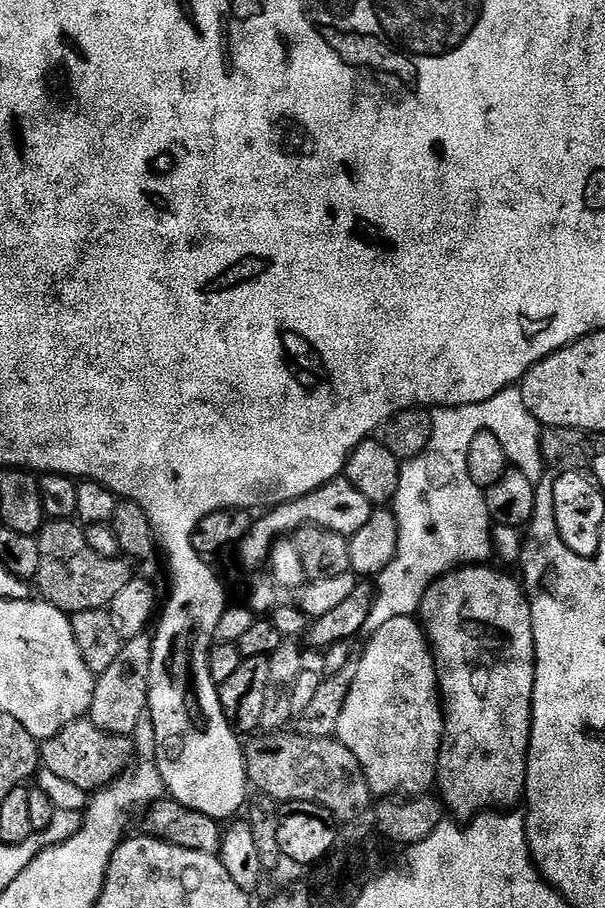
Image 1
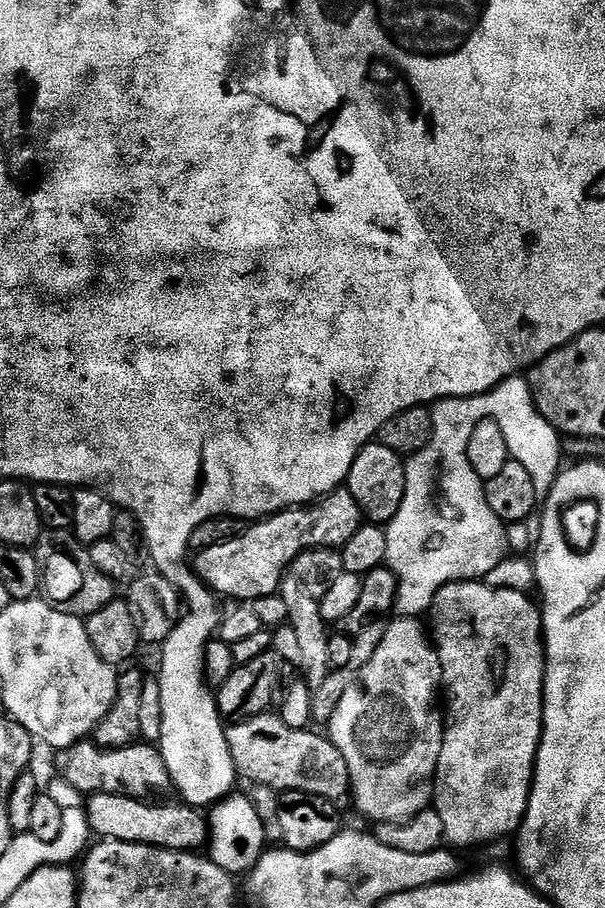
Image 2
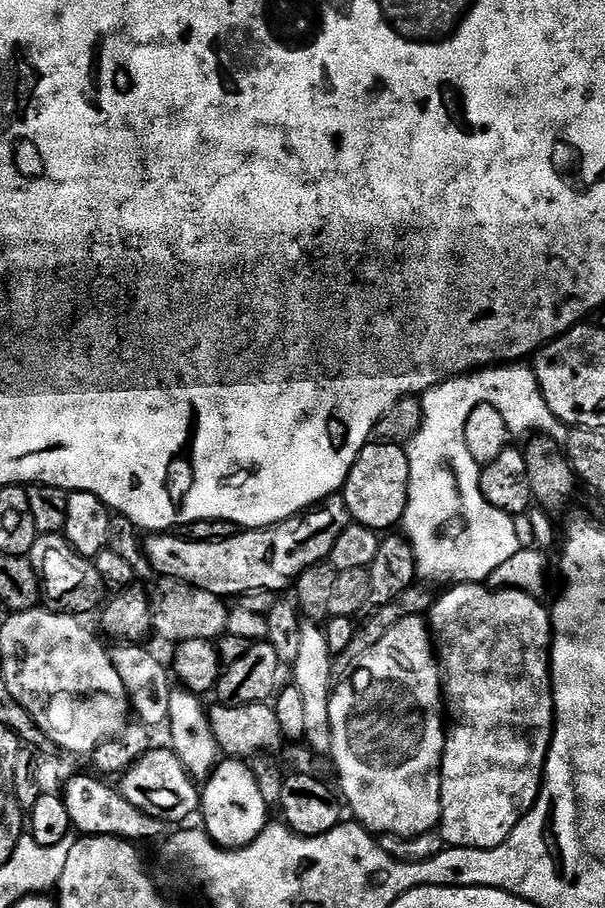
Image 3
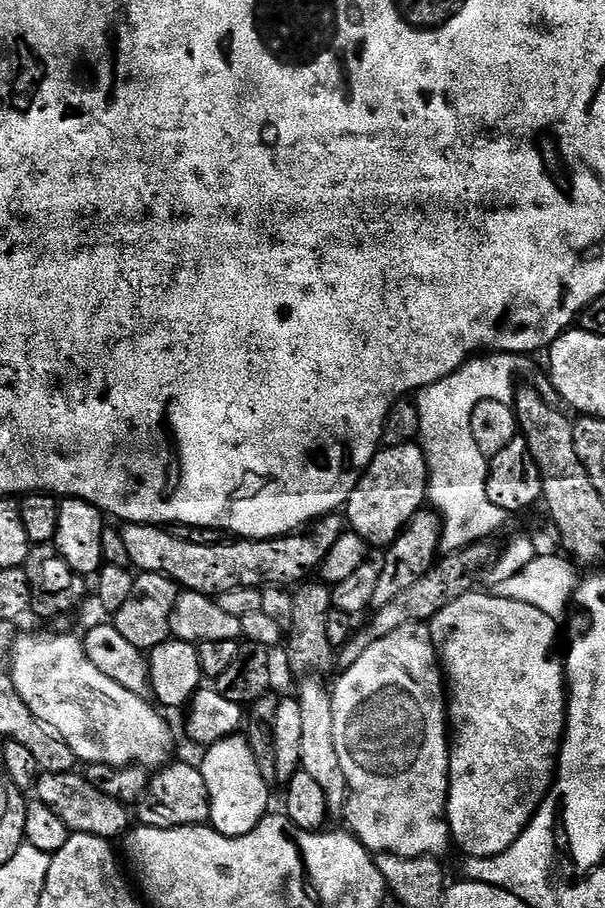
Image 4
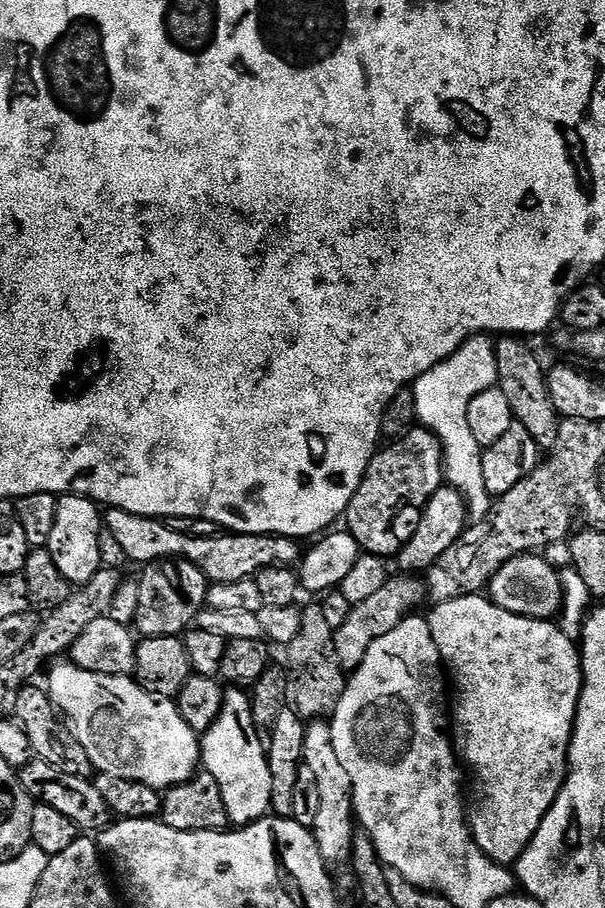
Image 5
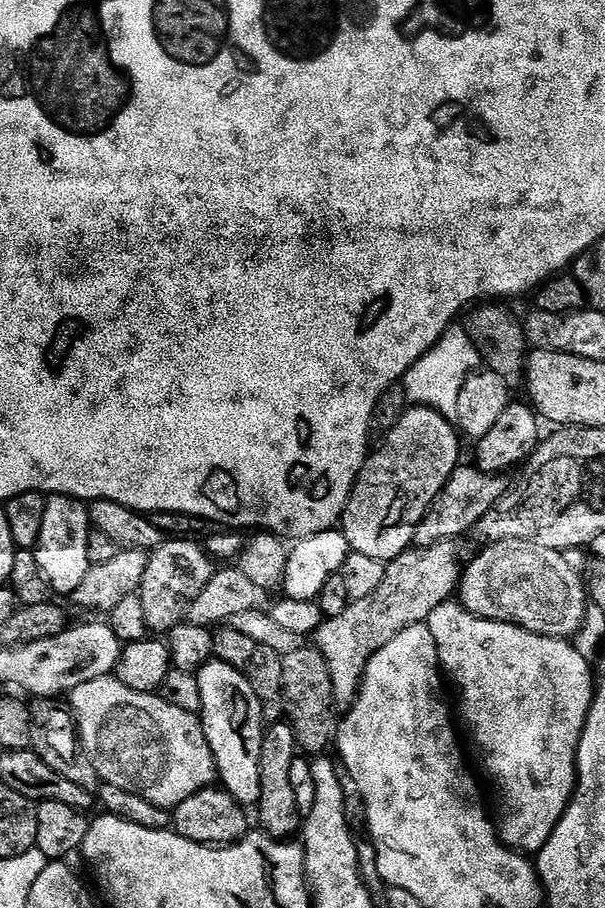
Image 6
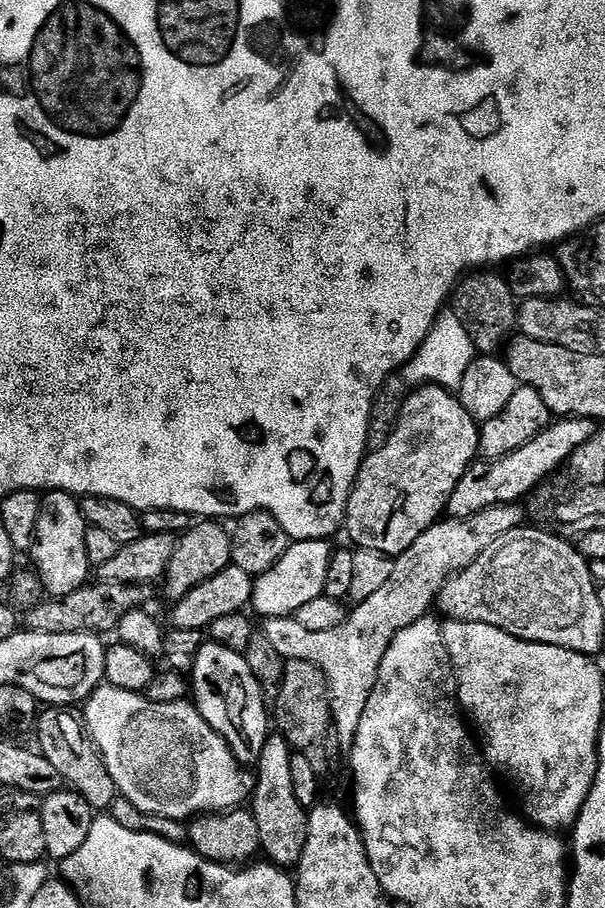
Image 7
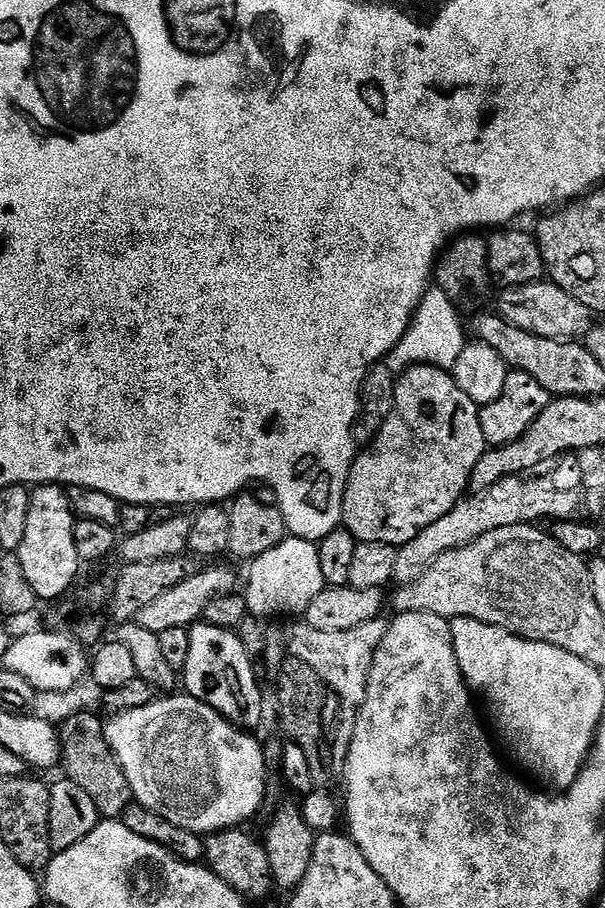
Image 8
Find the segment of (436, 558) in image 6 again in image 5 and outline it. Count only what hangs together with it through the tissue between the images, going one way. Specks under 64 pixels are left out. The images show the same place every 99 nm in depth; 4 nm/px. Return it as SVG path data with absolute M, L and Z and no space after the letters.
M412 574L393 575L384 583L382 590L377 590L371 598L366 598L366 602L353 607L346 622L335 631L336 649L342 667L355 670L362 658L366 658L366 650L370 650L370 646L374 646L374 642L382 638L382 634L390 634L390 630L402 623L404 617L413 615L419 609L416 607L422 602L425 603L425 585L416 580L419 579Z

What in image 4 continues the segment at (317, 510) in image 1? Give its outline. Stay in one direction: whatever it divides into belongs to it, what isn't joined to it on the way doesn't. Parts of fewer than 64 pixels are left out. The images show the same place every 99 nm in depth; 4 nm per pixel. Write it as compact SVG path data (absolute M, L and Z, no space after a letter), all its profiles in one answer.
M343 515L319 516L306 530L297 530L287 536L273 536L271 540L232 538L229 544L195 544L175 536L175 531L154 524L125 523L120 528L122 540L131 560L131 567L140 572L163 572L185 589L215 597L235 588L295 585L304 582L319 569L330 554L334 542L346 530Z

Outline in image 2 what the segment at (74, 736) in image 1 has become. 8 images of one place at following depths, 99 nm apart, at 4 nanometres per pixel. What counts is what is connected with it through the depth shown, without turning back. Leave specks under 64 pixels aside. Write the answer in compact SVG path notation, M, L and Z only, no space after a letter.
M91 739L71 744L55 753L59 779L70 782L82 794L101 792L129 796L135 800L156 802L173 791L159 747L155 743L137 742L125 748L99 748Z

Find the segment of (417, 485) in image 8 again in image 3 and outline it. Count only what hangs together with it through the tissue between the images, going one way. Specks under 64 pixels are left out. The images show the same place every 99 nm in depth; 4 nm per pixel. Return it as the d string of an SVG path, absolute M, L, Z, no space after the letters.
M369 442L358 454L350 474L346 478L342 495L355 523L372 528L377 534L383 528L392 528L401 523L408 505L410 462L407 451L399 444Z

